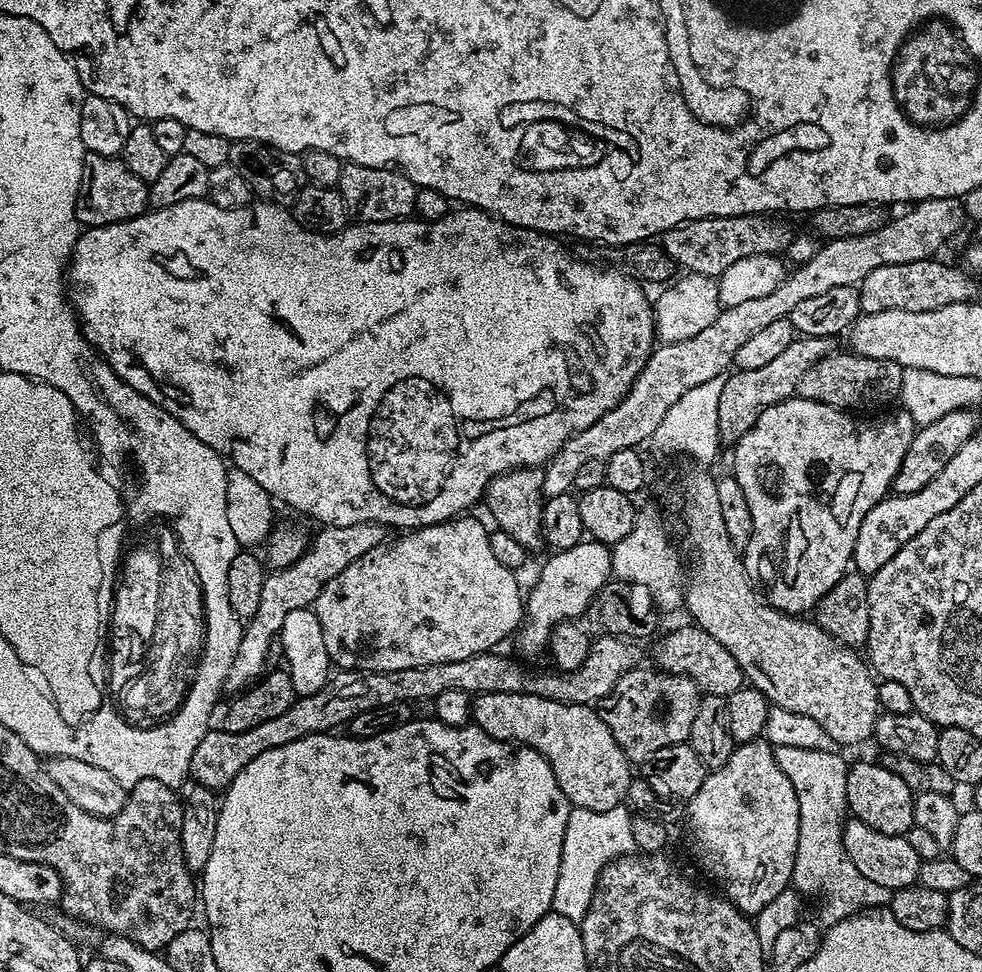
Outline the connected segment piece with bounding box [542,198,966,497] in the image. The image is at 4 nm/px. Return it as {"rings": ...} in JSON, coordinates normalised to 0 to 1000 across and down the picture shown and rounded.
{"rings":[[[947,204],[930,209],[925,216],[922,222],[913,226],[911,223],[886,241],[836,250],[833,261],[829,261],[825,270],[808,275],[799,283],[792,298],[784,298],[784,302],[779,302],[777,307],[764,307],[764,311],[737,317],[731,327],[727,327],[719,340],[707,344],[707,348],[665,357],[658,377],[629,418],[617,422],[617,426],[613,426],[603,438],[597,438],[597,442],[581,449],[568,463],[568,467],[553,478],[555,511],[582,506],[589,479],[610,473],[617,475],[629,467],[629,463],[651,462],[655,453],[663,454],[682,418],[686,418],[686,414],[690,414],[699,401],[707,401],[707,397],[715,397],[715,393],[723,393],[723,389],[737,387],[746,378],[747,364],[752,364],[754,357],[767,344],[773,344],[778,336],[784,335],[784,331],[803,328],[809,315],[813,315],[817,307],[841,302],[841,298],[849,294],[874,294],[882,282],[886,282],[886,278],[894,278],[894,274],[948,267],[956,260],[953,258],[984,230],[982,211],[977,205]]]}

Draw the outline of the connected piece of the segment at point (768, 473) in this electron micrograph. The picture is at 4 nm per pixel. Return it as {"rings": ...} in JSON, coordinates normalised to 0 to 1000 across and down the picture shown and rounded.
{"rings":[[[810,406],[805,412],[797,412],[784,418],[784,422],[776,422],[776,430],[772,430],[772,434],[768,434],[768,438],[764,442],[760,442],[760,447],[756,447],[756,451],[749,454],[744,462],[746,465],[743,486],[749,491],[752,500],[756,500],[756,508],[760,508],[760,517],[764,520],[764,537],[766,538],[764,558],[756,565],[758,585],[762,587],[762,596],[773,606],[778,616],[793,630],[826,631],[835,620],[835,616],[865,587],[866,581],[869,579],[868,571],[878,533],[882,533],[882,529],[886,529],[886,525],[890,525],[892,517],[905,509],[906,503],[912,497],[914,484],[919,479],[919,471],[923,471],[923,463],[927,463],[927,455],[935,443],[935,437],[925,424],[913,423],[909,428],[902,429],[901,432],[871,432],[868,429],[871,427],[867,423],[841,418],[837,414],[825,414]]]}

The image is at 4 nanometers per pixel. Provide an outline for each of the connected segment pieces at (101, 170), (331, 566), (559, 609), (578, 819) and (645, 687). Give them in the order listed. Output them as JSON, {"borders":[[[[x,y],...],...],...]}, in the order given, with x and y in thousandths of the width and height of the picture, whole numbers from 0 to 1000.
{"borders":[[[[95,156],[87,159],[81,200],[77,203],[77,224],[82,231],[99,235],[119,230],[137,222],[146,222],[151,213],[151,190],[132,179],[125,164],[101,160]]],[[[362,539],[347,543],[330,541],[325,546],[319,556],[317,552],[303,578],[274,587],[270,592],[263,629],[259,636],[248,642],[246,660],[242,660],[242,673],[238,673],[238,685],[234,685],[234,693],[230,693],[229,713],[243,714],[270,694],[269,682],[273,679],[273,666],[276,663],[278,666],[279,659],[284,655],[287,640],[291,632],[295,632],[295,628],[318,626],[336,595],[344,595],[344,591],[348,591],[348,586],[352,586],[356,578],[365,578],[365,574],[369,574],[373,566],[381,566],[381,562],[391,559],[393,555],[393,543],[390,539]]],[[[602,553],[580,562],[580,566],[563,567],[561,571],[551,582],[550,590],[546,593],[546,602],[536,609],[534,637],[530,639],[530,645],[523,654],[531,676],[546,675],[550,670],[553,672],[558,666],[558,657],[562,655],[563,648],[573,638],[594,635],[601,619],[624,592],[620,561],[611,560]]],[[[632,829],[625,833],[593,833],[582,831],[576,842],[576,858],[572,862],[572,883],[568,891],[568,908],[564,912],[562,937],[590,949],[601,936],[605,916],[613,895],[630,881],[649,876],[646,857],[642,855],[645,836]]],[[[649,685],[633,693],[625,710],[621,710],[621,714],[617,714],[617,718],[613,718],[609,725],[613,743],[621,747],[625,763],[629,763],[642,784],[661,782],[678,767],[698,764],[707,743],[707,735],[711,735],[715,715],[703,698],[674,691],[664,685],[656,686]]]]}

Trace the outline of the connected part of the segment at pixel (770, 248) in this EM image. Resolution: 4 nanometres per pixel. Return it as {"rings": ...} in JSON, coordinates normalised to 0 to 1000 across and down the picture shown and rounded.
{"rings":[[[778,220],[769,222],[728,222],[727,224],[715,224],[714,226],[698,226],[690,234],[678,237],[671,244],[670,250],[675,255],[676,260],[698,281],[732,286],[740,276],[747,274],[747,270],[752,270],[752,265],[760,265],[768,261],[789,263],[801,260],[808,240],[802,239],[801,233],[793,230],[790,226],[793,225],[783,224]]]}

